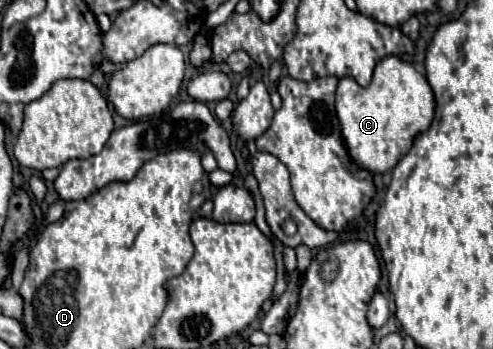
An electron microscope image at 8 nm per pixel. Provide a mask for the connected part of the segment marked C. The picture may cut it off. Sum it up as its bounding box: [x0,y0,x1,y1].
[336,56,434,176]

